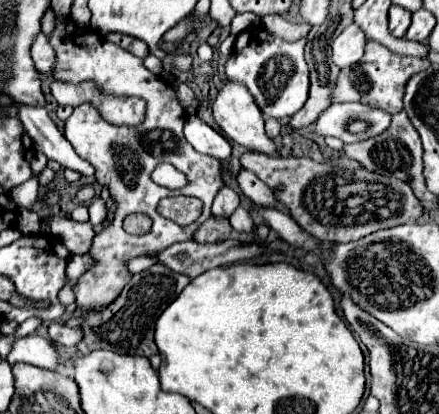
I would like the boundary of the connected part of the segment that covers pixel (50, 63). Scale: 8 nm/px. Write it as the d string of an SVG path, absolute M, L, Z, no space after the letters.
M40 33L32 45L32 59L34 59L34 65L36 69L42 73L42 75L50 75L50 67L54 67L54 49L50 47L48 39Z

